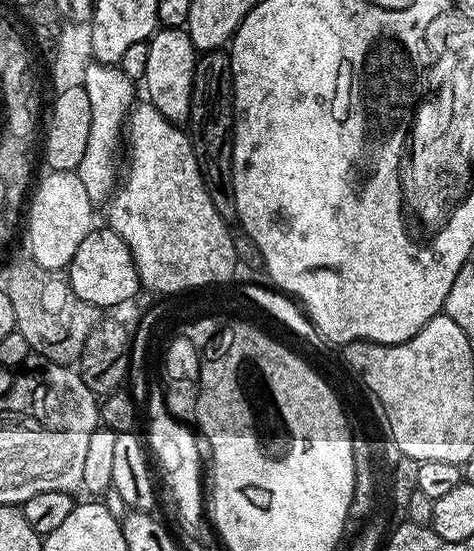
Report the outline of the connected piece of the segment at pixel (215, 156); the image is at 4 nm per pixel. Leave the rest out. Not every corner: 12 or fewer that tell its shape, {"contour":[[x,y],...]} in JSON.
{"contour":[[200,53],[186,129],[210,203],[240,220],[231,56]]}

